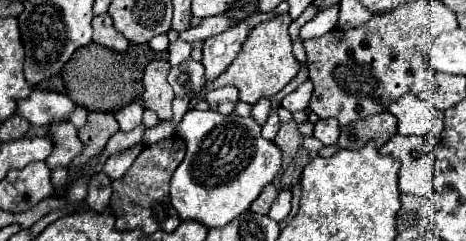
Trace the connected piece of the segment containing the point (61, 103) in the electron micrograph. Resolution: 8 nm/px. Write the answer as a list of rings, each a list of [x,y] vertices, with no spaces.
[[[34,89],[30,97],[20,99],[20,103],[16,103],[16,113],[32,125],[48,125],[52,121],[68,119],[74,107],[76,105],[62,93]]]

